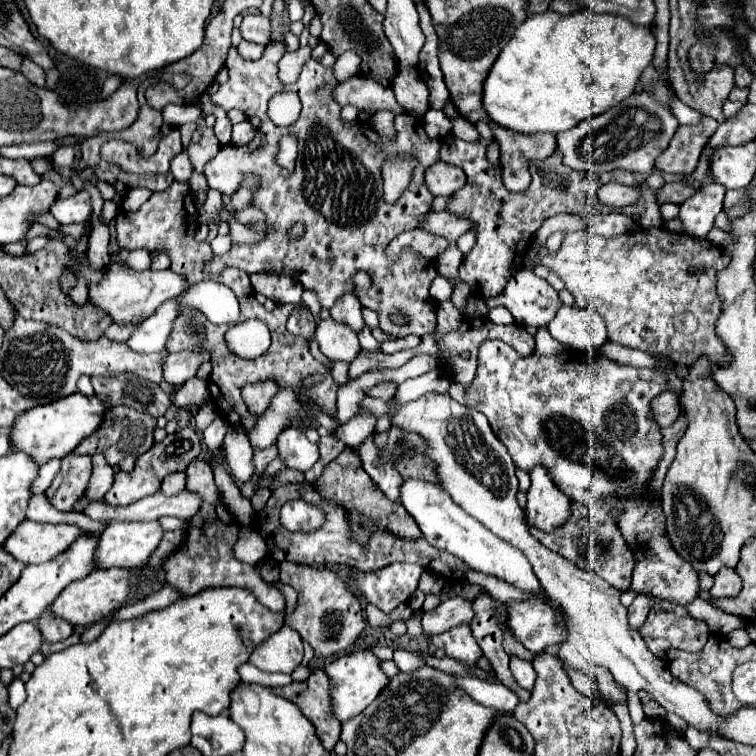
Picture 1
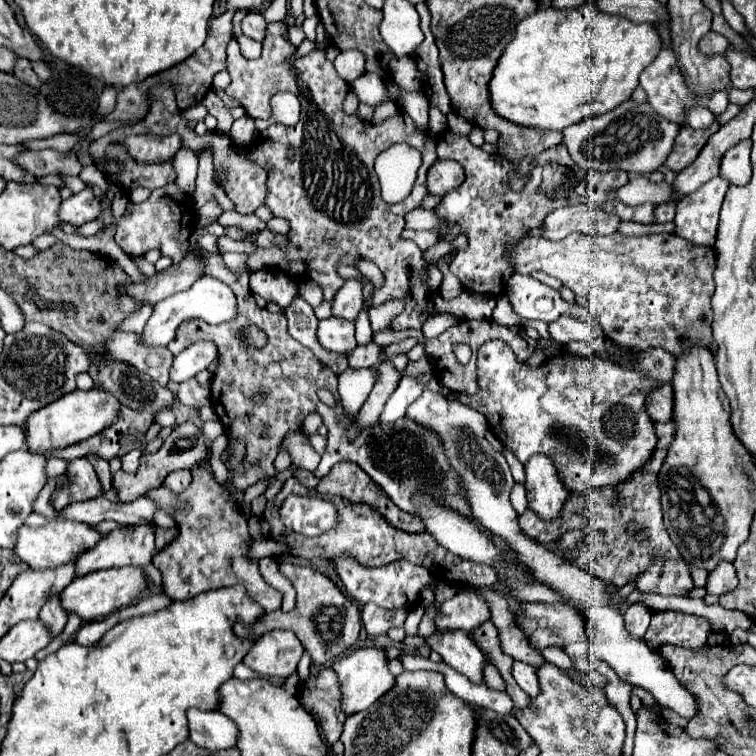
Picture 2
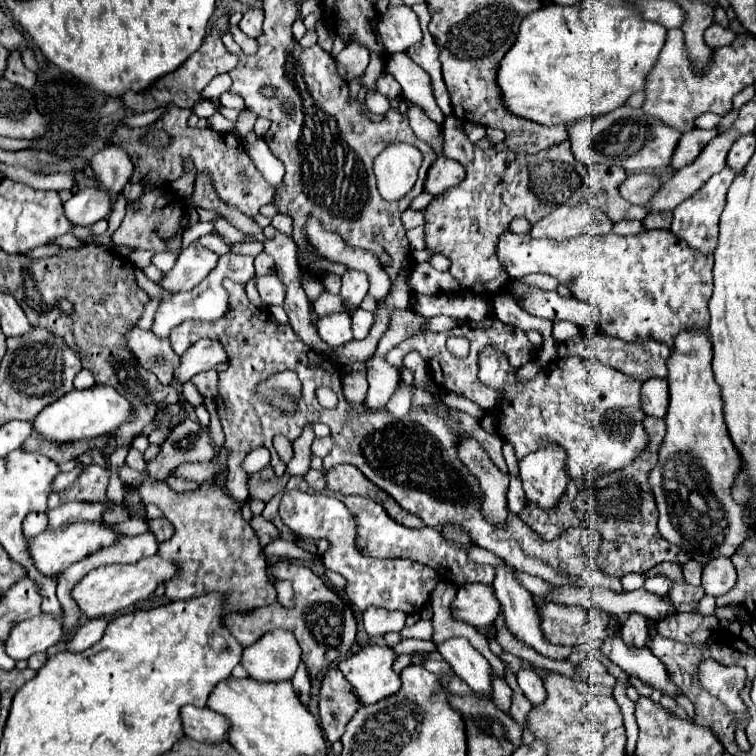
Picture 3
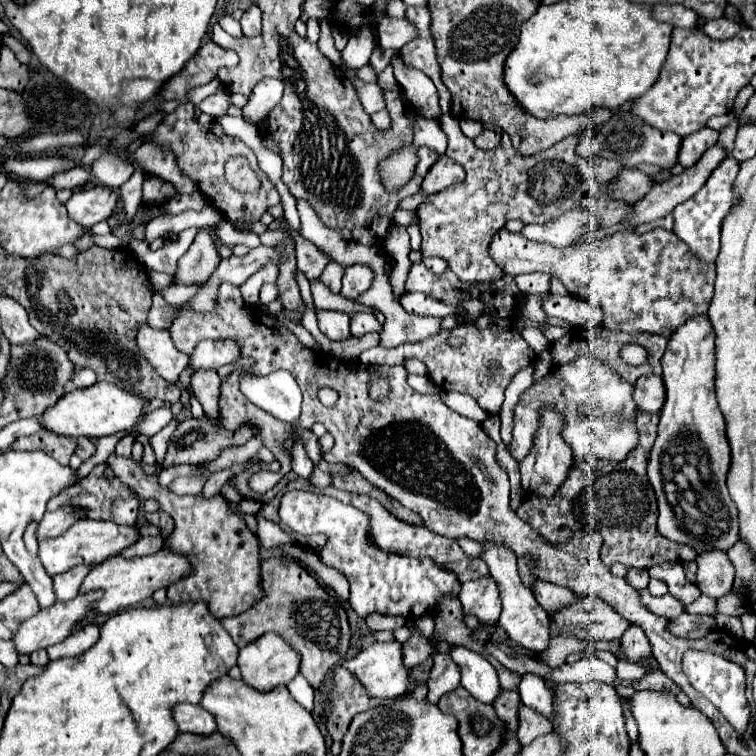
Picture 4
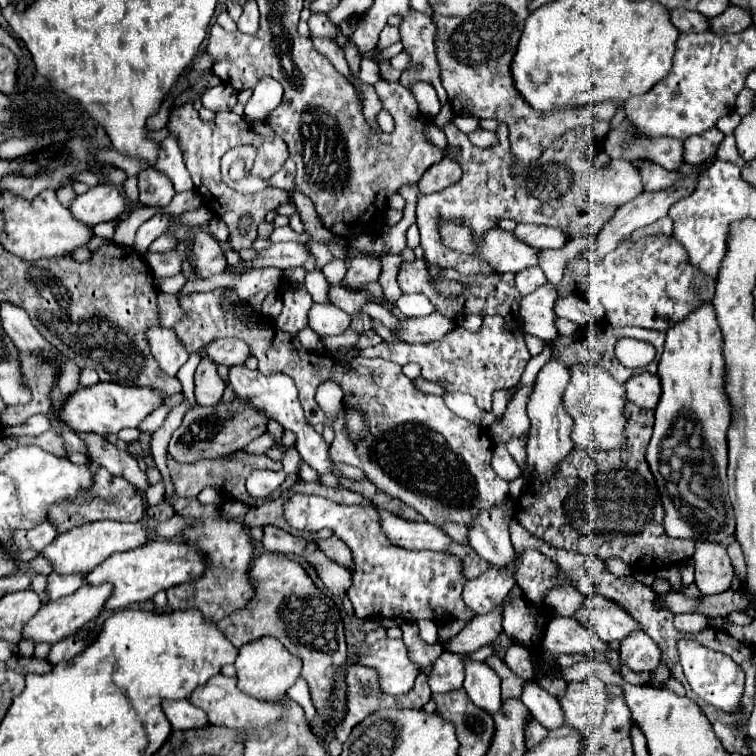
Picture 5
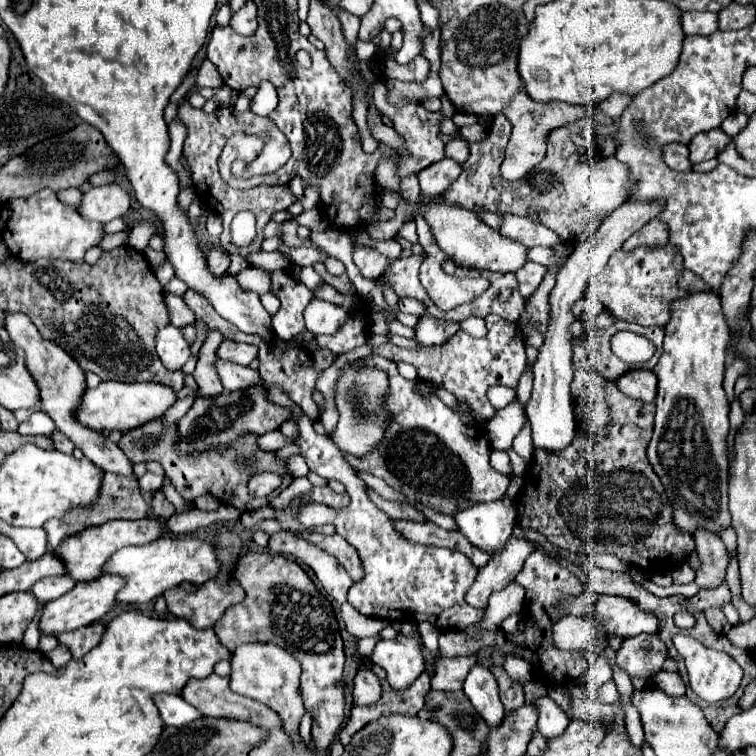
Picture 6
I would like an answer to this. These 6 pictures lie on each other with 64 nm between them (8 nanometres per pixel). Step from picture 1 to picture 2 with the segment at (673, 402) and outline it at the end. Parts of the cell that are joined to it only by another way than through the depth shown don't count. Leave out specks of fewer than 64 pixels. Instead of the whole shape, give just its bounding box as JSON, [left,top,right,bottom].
[646,382,672,422]

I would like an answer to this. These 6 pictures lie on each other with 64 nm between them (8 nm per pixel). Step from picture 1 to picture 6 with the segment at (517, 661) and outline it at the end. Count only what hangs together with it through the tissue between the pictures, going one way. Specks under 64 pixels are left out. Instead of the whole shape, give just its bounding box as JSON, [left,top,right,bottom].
[534,696,570,740]

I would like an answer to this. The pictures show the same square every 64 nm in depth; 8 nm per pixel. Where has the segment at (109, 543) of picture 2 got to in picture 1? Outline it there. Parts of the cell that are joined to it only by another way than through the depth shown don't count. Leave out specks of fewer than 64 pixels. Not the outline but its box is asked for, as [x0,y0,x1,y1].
[96,522,164,568]

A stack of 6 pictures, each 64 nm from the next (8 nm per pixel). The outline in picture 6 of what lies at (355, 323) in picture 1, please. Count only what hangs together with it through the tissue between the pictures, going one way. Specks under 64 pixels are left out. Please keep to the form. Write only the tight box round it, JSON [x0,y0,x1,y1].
[352,244,390,278]

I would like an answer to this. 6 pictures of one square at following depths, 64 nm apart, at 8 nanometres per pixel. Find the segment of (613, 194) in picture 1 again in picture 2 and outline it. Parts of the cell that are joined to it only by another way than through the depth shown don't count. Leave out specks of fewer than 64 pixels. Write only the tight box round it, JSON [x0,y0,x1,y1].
[614,176,672,206]

